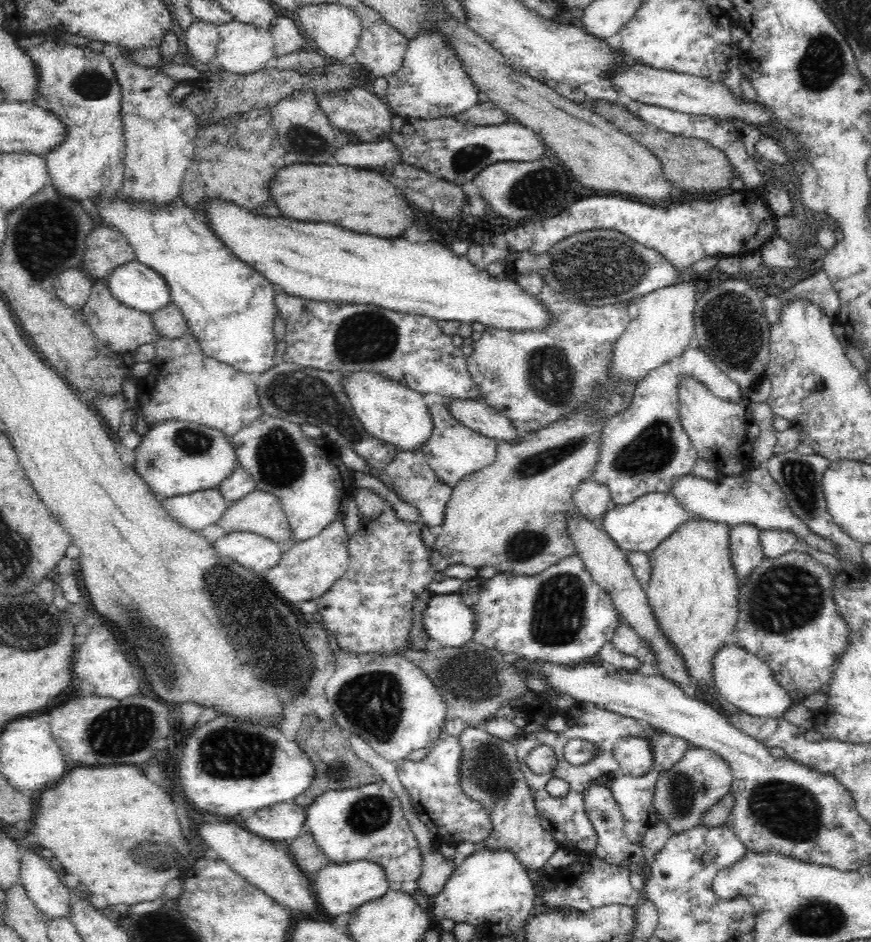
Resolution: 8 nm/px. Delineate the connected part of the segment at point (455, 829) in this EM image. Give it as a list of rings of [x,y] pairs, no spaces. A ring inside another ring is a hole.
[[[440,732],[432,741],[428,754],[420,762],[402,760],[397,764],[397,775],[408,790],[414,815],[424,822],[431,840],[458,845],[462,842],[481,843],[492,833],[488,812],[479,802],[466,796],[460,788],[459,766],[462,749],[458,736]]]

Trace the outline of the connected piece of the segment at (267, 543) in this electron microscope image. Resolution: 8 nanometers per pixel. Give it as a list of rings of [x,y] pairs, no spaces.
[[[230,532],[213,543],[216,552],[257,574],[278,566],[282,558],[280,544],[253,532]]]

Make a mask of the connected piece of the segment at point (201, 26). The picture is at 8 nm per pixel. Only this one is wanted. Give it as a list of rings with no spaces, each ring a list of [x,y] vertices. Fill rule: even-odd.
[[[195,19],[183,37],[187,56],[198,64],[206,64],[216,56],[218,40],[218,25]]]

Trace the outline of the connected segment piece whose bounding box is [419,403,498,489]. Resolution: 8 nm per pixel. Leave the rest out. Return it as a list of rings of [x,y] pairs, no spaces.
[[[445,404],[431,405],[429,413],[432,417],[432,432],[423,442],[419,451],[424,453],[427,463],[435,472],[436,477],[440,479],[440,482],[453,489],[468,474],[480,472],[482,468],[490,466],[495,461],[498,441],[489,436],[484,436],[456,420]]]

